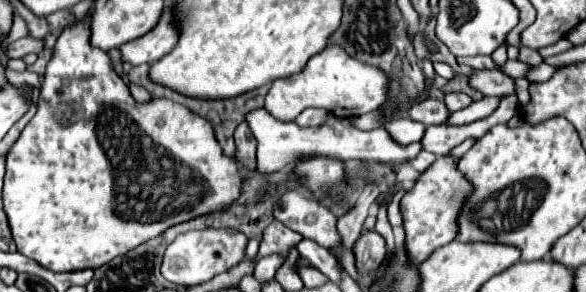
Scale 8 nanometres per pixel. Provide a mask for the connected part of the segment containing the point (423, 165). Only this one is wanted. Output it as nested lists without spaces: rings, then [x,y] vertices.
[[[419,152],[419,156],[417,158],[413,158],[413,160],[407,160],[407,162],[401,162],[401,164],[409,164],[409,166],[413,166],[417,172],[425,172],[433,162],[435,162],[435,158],[437,156],[433,156],[433,154],[429,154],[429,152]]]

